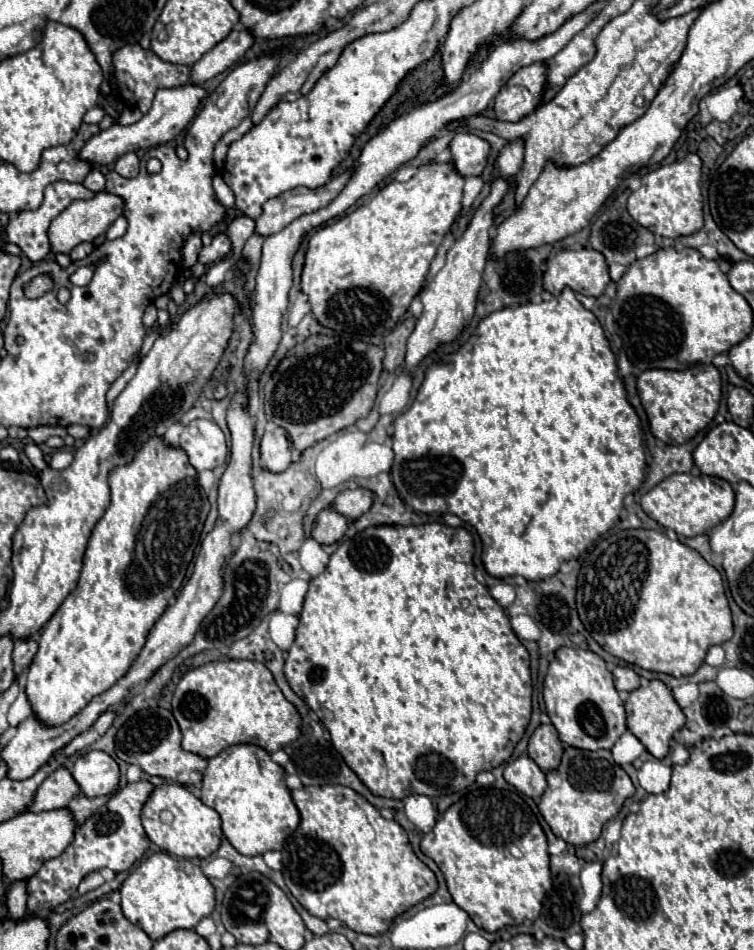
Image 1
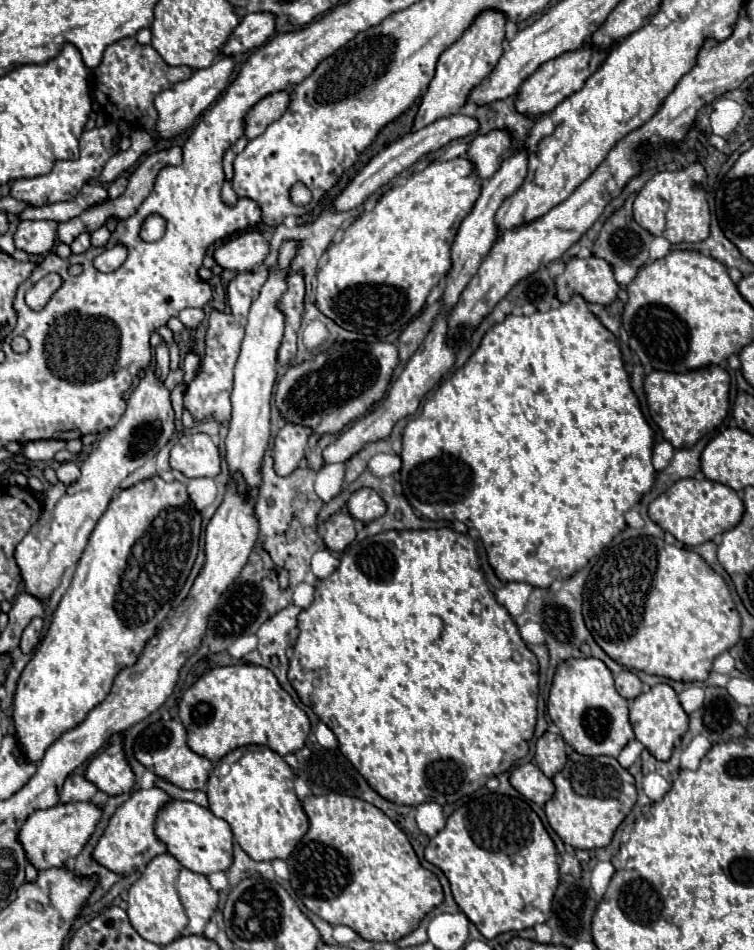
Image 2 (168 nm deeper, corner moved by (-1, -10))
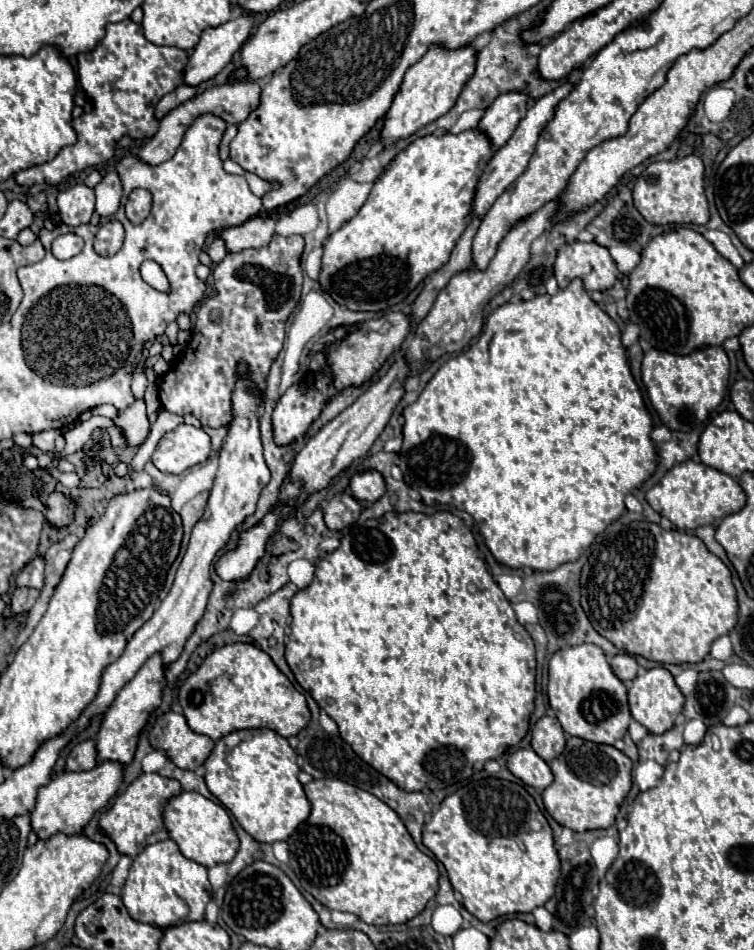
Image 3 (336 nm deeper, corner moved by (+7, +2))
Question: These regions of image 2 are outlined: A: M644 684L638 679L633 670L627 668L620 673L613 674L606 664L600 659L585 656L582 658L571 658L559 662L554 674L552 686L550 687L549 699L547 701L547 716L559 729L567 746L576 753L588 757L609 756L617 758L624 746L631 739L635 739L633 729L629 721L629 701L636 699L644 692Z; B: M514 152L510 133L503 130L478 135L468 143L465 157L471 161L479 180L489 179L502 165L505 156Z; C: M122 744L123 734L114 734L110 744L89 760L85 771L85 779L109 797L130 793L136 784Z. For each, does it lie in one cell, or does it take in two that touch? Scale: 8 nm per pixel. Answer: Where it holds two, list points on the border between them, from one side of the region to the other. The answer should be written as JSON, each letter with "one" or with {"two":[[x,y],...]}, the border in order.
{"A":{"two":[[613,674],[615,690],[628,701]]},"B":"one","C":"one"}

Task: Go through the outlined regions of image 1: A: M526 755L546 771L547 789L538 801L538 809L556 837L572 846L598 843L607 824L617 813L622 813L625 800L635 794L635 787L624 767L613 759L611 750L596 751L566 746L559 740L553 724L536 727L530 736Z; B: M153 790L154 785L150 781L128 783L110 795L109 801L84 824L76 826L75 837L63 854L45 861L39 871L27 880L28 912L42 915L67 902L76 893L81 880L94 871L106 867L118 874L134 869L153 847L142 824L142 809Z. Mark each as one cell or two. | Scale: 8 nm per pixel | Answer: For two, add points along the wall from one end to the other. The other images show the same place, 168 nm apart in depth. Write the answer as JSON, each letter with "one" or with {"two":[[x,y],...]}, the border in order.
{"A":{"two":[[565,745],[560,762],[546,772]]},"B":"one"}

